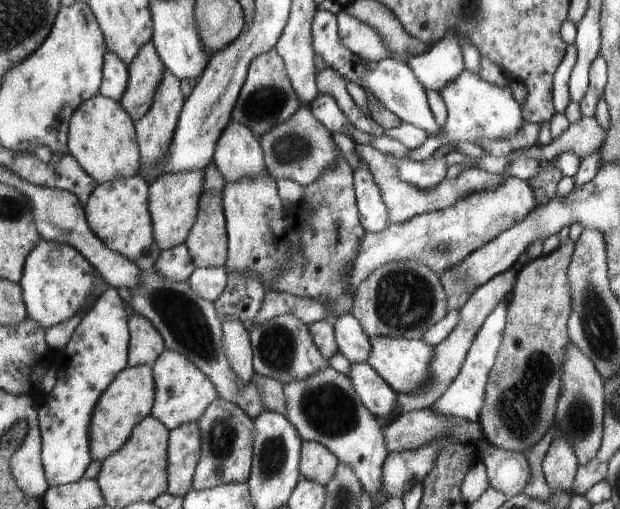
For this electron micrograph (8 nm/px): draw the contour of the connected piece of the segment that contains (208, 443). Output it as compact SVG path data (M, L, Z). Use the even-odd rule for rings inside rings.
M216 399L196 422L200 428L202 448L193 480L193 490L210 489L223 484L246 483L253 465L254 422L238 406Z

